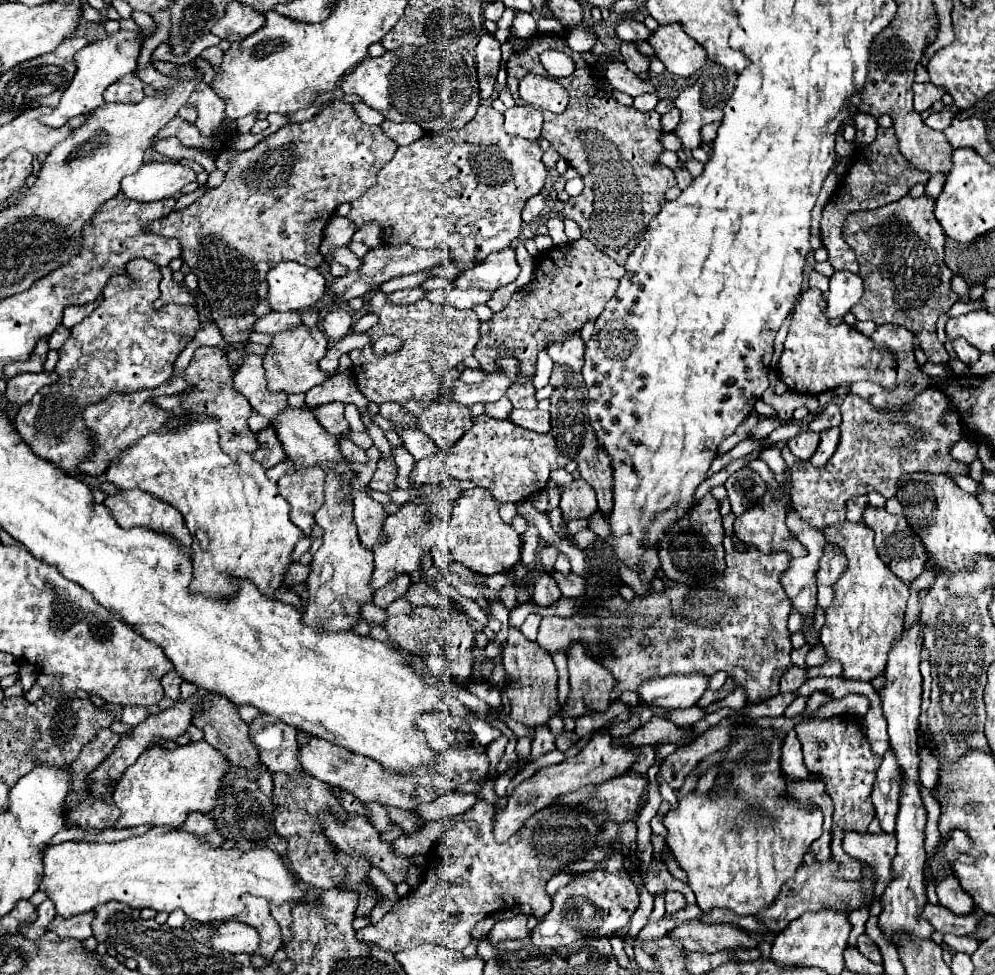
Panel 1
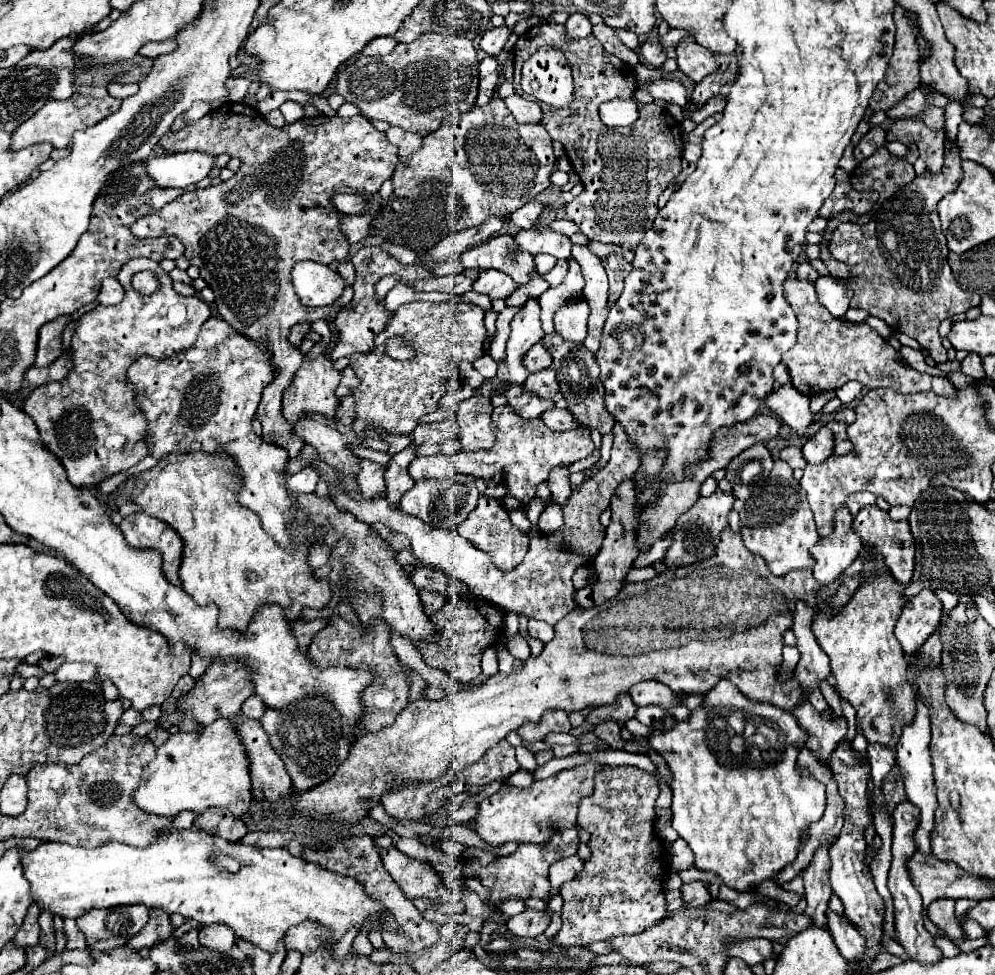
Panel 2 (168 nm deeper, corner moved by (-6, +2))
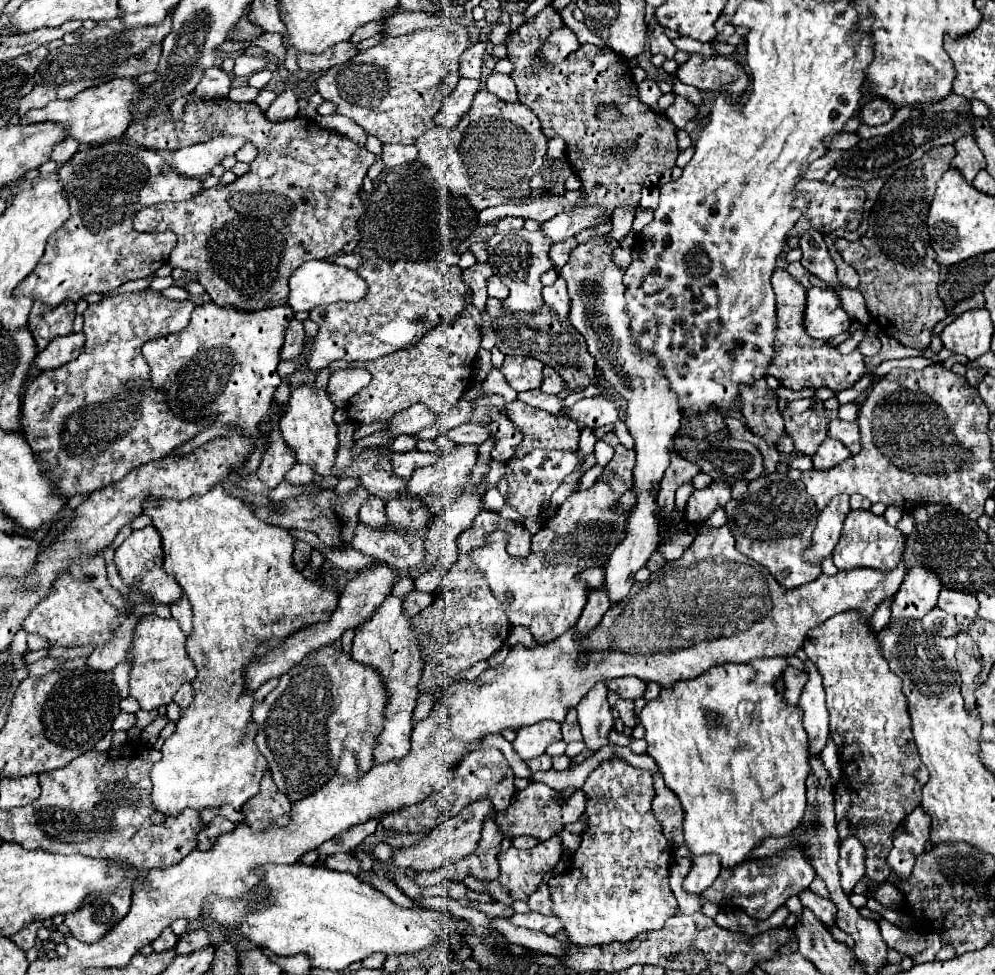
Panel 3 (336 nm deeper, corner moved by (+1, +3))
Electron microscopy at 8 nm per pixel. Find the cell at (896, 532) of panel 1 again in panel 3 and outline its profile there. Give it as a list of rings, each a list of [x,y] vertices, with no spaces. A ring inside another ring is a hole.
[[[851,510],[845,518],[845,526],[841,532],[841,540],[835,546],[833,562],[839,570],[853,570],[853,568],[875,568],[881,572],[893,570],[903,556],[905,540],[899,528],[889,526],[883,516],[875,516],[869,510]]]

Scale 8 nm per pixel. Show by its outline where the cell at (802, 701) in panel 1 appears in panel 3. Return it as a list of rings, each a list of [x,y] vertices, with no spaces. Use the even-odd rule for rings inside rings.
[[[805,660],[805,672],[809,676],[807,684],[801,690],[799,708],[805,712],[803,726],[809,734],[809,752],[819,754],[825,748],[827,734],[829,734],[829,712],[825,706],[825,692],[823,692],[823,678],[811,660]]]

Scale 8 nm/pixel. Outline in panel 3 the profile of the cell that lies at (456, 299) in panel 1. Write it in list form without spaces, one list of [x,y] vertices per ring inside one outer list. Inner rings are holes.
[[[491,276],[489,280],[487,280],[487,288],[489,288],[489,296],[493,296],[493,298],[499,298],[499,300],[505,300],[507,296],[509,296],[509,290],[507,290],[507,286],[497,278],[497,276]]]

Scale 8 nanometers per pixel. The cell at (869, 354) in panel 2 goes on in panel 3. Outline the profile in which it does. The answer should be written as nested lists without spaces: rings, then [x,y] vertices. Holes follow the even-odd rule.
[[[775,270],[771,276],[771,284],[777,296],[777,336],[775,336],[775,354],[773,362],[767,370],[769,376],[775,376],[781,386],[789,390],[801,388],[821,388],[827,386],[831,390],[843,390],[853,386],[867,370],[865,356],[855,348],[851,354],[841,354],[837,346],[829,346],[829,342],[815,340],[807,336],[803,330],[803,308],[805,308],[805,288],[787,272]]]

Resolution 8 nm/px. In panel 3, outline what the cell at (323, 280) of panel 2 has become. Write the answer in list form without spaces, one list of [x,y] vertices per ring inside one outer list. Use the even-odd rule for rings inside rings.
[[[329,260],[323,262],[303,262],[289,278],[289,306],[293,312],[299,310],[313,310],[321,304],[333,304],[333,302],[355,302],[365,296],[367,284],[361,276],[357,276],[349,268],[341,268]]]

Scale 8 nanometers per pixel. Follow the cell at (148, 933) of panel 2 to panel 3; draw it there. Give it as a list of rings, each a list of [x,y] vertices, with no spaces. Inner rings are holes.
[[[165,928],[165,930],[159,934],[159,938],[155,938],[155,940],[151,942],[151,946],[153,946],[155,952],[171,950],[171,948],[175,948],[175,944],[177,944],[177,936],[173,934],[171,928]]]

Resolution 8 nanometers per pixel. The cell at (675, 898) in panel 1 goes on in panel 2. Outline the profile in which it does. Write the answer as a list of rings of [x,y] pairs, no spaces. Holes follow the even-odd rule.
[[[702,881],[684,883],[682,885],[682,897],[684,897],[688,907],[704,907],[706,903],[712,901],[710,891],[708,891],[708,883],[702,883]]]

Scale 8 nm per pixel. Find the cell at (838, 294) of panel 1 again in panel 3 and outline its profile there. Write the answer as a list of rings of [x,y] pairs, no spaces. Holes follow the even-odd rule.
[[[809,288],[807,290],[807,310],[805,328],[807,334],[817,340],[829,340],[845,330],[849,330],[851,318],[841,306],[841,298],[829,288]]]

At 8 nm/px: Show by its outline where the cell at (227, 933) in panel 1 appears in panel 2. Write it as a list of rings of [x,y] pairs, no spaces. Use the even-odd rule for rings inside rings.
[[[208,925],[208,927],[200,927],[198,941],[202,941],[202,945],[212,951],[226,953],[232,949],[236,937],[232,929],[226,929],[226,925]]]

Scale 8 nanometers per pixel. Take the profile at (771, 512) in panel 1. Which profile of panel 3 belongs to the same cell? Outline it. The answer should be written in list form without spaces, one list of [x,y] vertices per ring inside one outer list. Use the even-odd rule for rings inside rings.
[[[775,470],[751,480],[749,484],[749,492],[725,506],[731,534],[737,540],[737,550],[757,564],[765,566],[771,576],[785,588],[799,588],[815,580],[821,574],[821,566],[813,566],[801,560],[801,554],[809,546],[811,532],[817,522],[815,502],[805,492],[803,482],[791,480],[785,472]],[[763,488],[769,490],[769,494]]]

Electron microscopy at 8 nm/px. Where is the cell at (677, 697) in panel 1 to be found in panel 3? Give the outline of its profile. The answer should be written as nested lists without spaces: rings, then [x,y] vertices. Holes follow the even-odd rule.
[[[627,676],[627,678],[617,678],[607,682],[607,688],[617,692],[623,700],[637,700],[643,698],[647,684],[643,680],[635,680],[635,676]]]

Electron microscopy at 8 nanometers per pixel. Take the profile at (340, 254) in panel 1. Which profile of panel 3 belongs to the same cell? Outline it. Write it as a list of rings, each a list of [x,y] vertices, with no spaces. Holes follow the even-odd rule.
[[[365,258],[363,264],[355,270],[365,282],[367,282],[367,294],[359,302],[339,302],[339,304],[327,304],[317,306],[309,312],[309,318],[319,326],[319,334],[311,342],[309,352],[309,368],[317,374],[321,368],[329,366],[333,360],[377,360],[381,356],[387,356],[391,352],[397,352],[401,348],[407,348],[421,340],[421,336],[437,326],[437,324],[449,324],[457,318],[459,312],[463,312],[465,302],[463,294],[469,292],[469,286],[461,280],[461,270],[457,266],[437,264],[433,260],[423,262],[387,262],[383,258]]]

